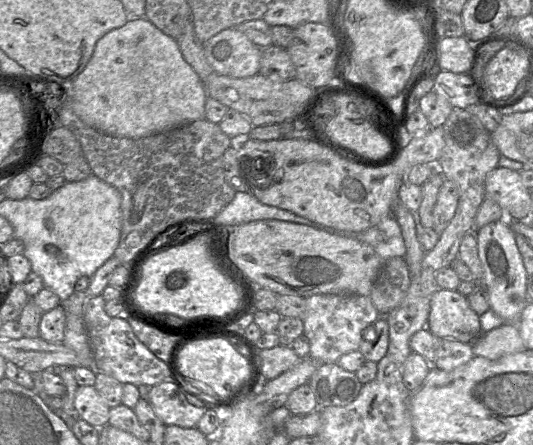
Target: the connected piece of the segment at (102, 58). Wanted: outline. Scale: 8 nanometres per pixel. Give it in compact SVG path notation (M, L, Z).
M145 17L129 20L122 27L111 30L100 38L85 68L73 79L72 84L72 109L74 113L87 126L111 136L143 138L153 134L167 132L205 118L205 102L208 96L203 82L193 68L185 61L177 41L163 33Z

